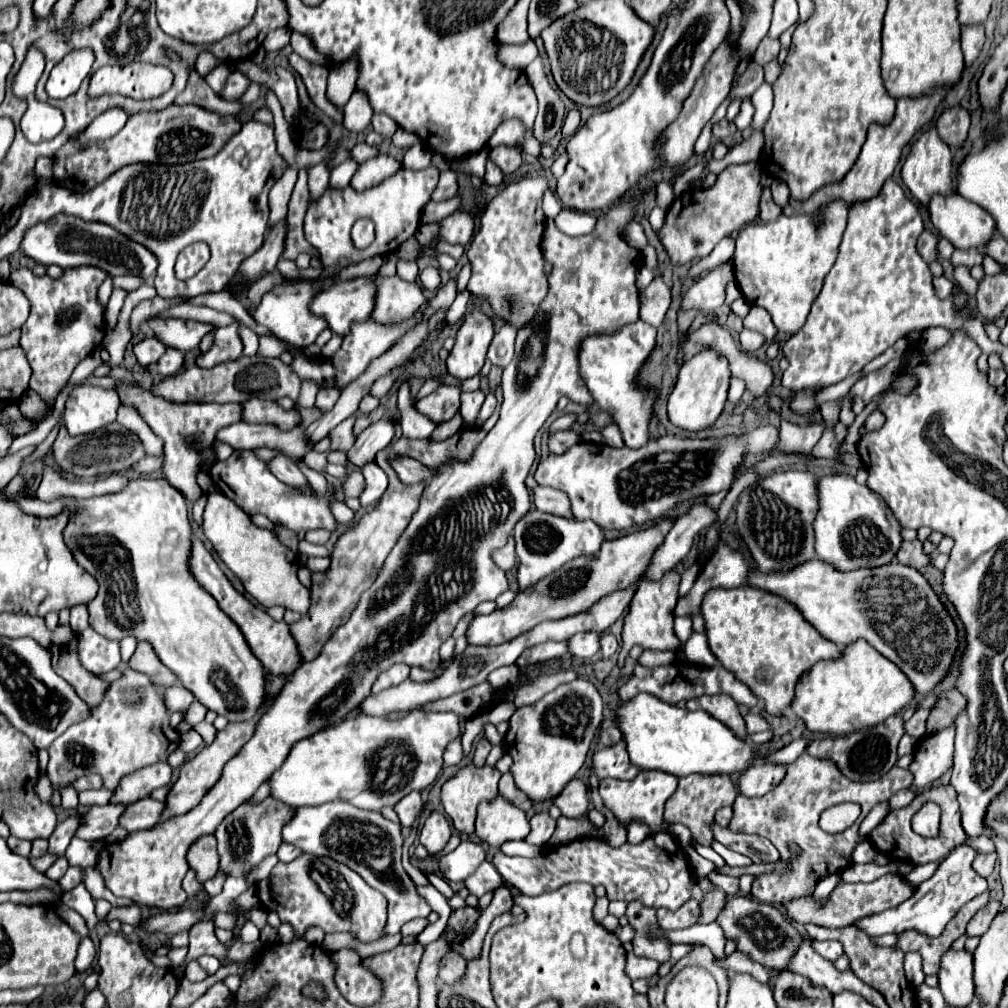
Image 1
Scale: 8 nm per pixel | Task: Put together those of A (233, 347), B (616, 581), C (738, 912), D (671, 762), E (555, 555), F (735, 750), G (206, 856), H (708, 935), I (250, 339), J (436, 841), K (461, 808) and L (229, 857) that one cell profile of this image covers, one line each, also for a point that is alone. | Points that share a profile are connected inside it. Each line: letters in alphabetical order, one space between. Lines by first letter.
A
B
C
D F
E
G
H
I
J
K
L

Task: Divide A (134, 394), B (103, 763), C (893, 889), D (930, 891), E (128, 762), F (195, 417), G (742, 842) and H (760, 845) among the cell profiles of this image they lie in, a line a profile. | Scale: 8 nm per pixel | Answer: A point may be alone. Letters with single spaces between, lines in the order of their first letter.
A F
B E
C
D
G H

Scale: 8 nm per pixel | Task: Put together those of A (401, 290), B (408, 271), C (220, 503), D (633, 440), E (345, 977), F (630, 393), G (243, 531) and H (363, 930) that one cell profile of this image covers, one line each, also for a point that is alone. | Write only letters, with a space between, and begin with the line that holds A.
A
B
C G
D F
E
H

